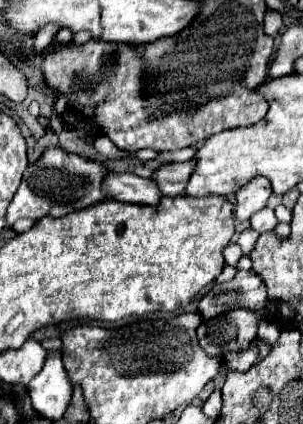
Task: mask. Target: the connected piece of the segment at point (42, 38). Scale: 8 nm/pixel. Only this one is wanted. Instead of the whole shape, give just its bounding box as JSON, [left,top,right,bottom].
[34,23,58,53]

